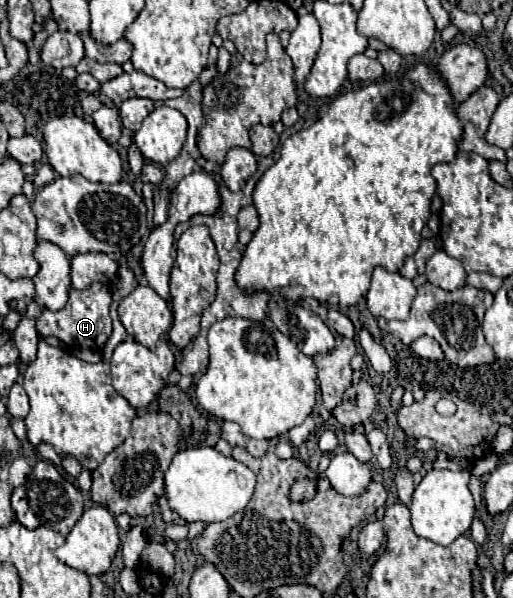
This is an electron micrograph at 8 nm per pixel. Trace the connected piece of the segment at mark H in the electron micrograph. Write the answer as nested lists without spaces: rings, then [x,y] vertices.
[[[93,282],[87,290],[71,290],[69,300],[63,310],[41,310],[41,316],[35,320],[36,329],[40,336],[57,336],[69,350],[77,348],[89,348],[89,350],[103,350],[111,336],[111,288],[103,282]]]

